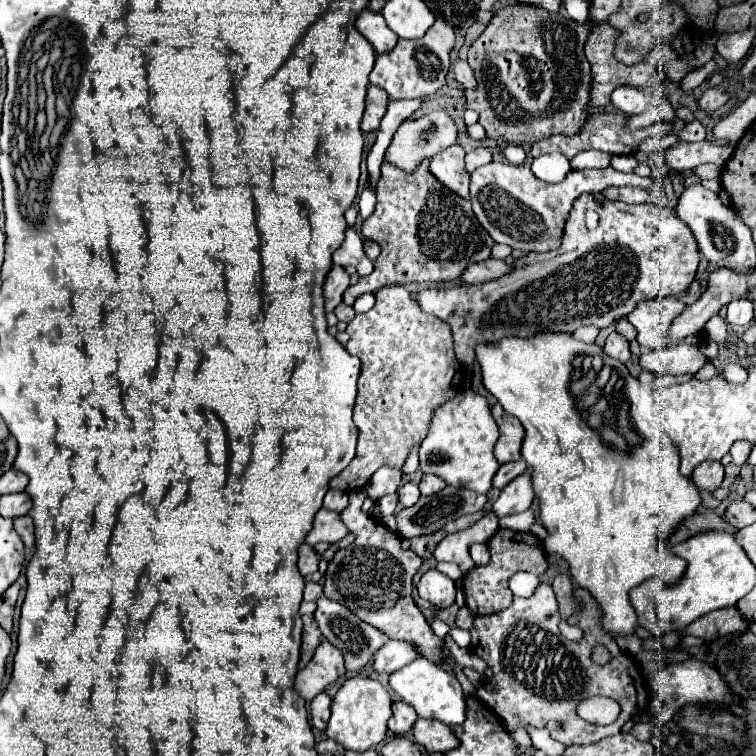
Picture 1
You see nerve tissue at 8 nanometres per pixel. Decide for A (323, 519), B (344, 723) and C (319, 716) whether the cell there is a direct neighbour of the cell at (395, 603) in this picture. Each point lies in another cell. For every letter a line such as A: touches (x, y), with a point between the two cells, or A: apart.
A: touches (344, 522)
B: apart
C: apart

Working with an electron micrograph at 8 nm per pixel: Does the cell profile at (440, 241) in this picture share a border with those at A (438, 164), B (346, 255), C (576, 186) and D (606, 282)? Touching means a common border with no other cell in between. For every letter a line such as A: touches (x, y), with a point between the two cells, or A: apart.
A: touches (444, 184)
B: touches (369, 273)
C: touches (480, 223)
D: touches (425, 284)

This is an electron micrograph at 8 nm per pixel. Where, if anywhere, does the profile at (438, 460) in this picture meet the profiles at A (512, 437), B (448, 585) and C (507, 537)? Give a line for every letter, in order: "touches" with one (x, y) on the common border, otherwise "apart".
A: touches (498, 436)
B: apart
C: apart

